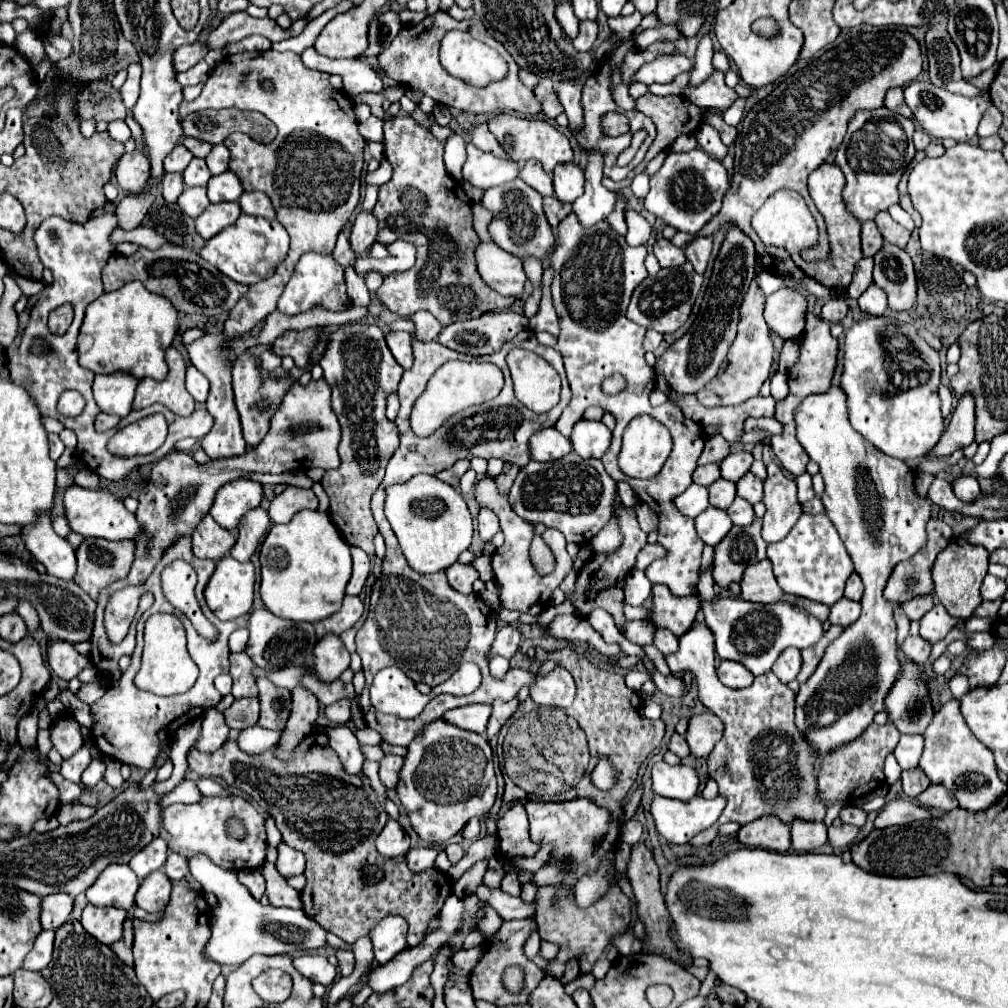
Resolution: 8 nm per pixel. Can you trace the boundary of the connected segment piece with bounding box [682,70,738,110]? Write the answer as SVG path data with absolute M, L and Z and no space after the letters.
M714 70L708 80L698 86L686 86L682 96L692 100L700 108L730 108L738 98L734 90L724 84L724 72Z

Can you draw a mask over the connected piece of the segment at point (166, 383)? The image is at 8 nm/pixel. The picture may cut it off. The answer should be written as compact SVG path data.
M170 346L166 350L166 364L168 364L168 376L162 382L156 382L152 378L142 378L138 382L134 408L140 410L158 402L178 416L190 416L194 412L196 402L192 400L192 396L188 396L188 390L184 388L186 362L182 354Z

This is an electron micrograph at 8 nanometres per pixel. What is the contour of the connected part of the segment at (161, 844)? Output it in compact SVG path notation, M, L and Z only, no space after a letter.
M156 838L152 840L152 844L148 844L146 848L142 848L132 860L130 860L130 868L136 872L138 878L148 876L150 872L158 870L164 866L168 858L168 846L164 838Z

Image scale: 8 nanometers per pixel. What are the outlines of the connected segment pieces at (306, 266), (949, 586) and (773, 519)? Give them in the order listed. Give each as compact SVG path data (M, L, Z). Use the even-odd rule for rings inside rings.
M318 252L302 254L290 282L286 284L286 288L278 300L278 310L284 314L290 314L290 316L310 310L314 306L324 306L326 310L332 310L332 312L342 312L350 306L342 266L332 258L332 254L318 254ZM340 286L344 286L344 300L340 300Z
M964 540L950 542L936 558L932 566L932 580L936 586L936 596L940 604L956 618L970 618L974 608L982 602L980 584L988 572L988 550L978 544L968 544Z
M774 462L767 465L768 476L764 480L764 528L762 538L772 544L786 538L792 526L802 516L802 508L796 496L796 482L786 478L782 468Z

